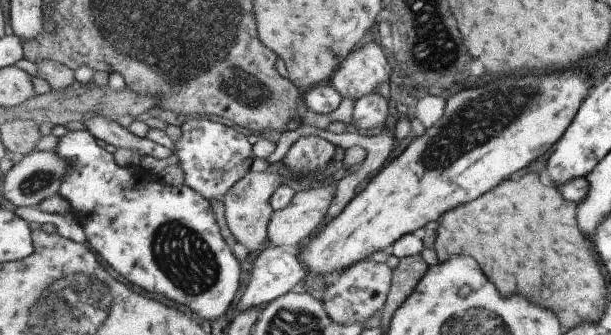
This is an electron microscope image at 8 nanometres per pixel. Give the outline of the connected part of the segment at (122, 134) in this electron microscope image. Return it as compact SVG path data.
M95 116L95 118L84 121L87 129L91 131L94 137L105 140L106 143L117 148L137 151L141 156L149 154L149 156L155 156L155 158L171 158L176 153L174 148L155 142L149 136L140 137L133 134L127 128L121 126L119 122L111 120L109 117Z

